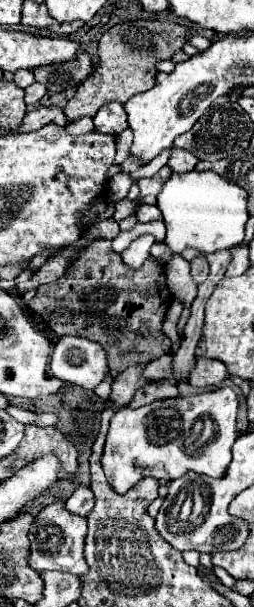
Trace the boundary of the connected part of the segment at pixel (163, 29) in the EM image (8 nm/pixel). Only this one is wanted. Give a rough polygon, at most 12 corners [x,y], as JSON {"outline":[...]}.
{"outline":[[134,20],[98,42],[68,122],[154,86],[156,64],[182,50],[174,22]]}

